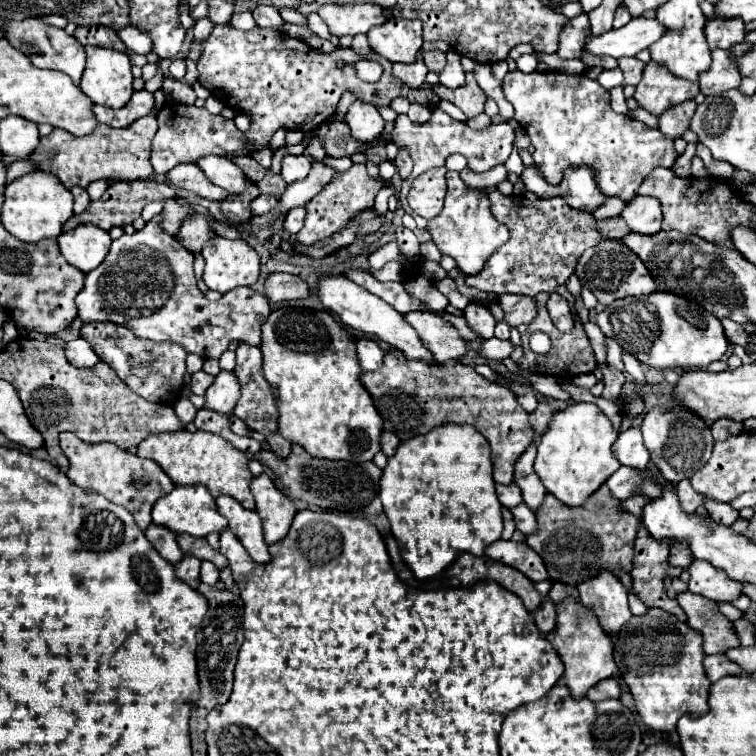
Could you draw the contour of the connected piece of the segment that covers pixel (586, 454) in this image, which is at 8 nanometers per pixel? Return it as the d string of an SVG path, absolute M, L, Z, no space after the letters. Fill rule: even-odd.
M571 404L553 414L537 444L535 472L549 494L567 506L581 506L621 464L611 452L617 432L595 404Z

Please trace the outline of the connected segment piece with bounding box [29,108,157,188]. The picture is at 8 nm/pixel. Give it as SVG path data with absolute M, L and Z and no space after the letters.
M157 110L149 112L149 116L139 118L129 128L113 128L99 124L89 136L73 136L65 130L55 128L49 136L39 140L39 146L29 156L31 162L35 162L33 170L51 172L55 174L67 188L81 186L87 188L91 182L99 178L109 180L147 180L153 174L153 166L149 162L151 158L151 140L157 132Z

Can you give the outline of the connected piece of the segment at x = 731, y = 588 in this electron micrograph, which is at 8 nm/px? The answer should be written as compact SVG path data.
M695 560L689 566L689 590L697 592L713 602L733 602L741 596L741 584L725 576L725 572L713 568L713 564L705 560Z

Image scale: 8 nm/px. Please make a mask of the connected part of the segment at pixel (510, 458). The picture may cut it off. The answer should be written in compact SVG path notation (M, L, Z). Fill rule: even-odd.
M391 348L385 352L383 366L377 372L363 372L359 380L371 394L373 404L385 422L385 430L397 434L399 440L409 440L447 422L475 426L491 444L493 478L499 484L513 482L515 460L535 438L529 416L513 392L489 382L479 376L473 366L465 366L459 360L425 364L421 360L405 360L403 352Z

